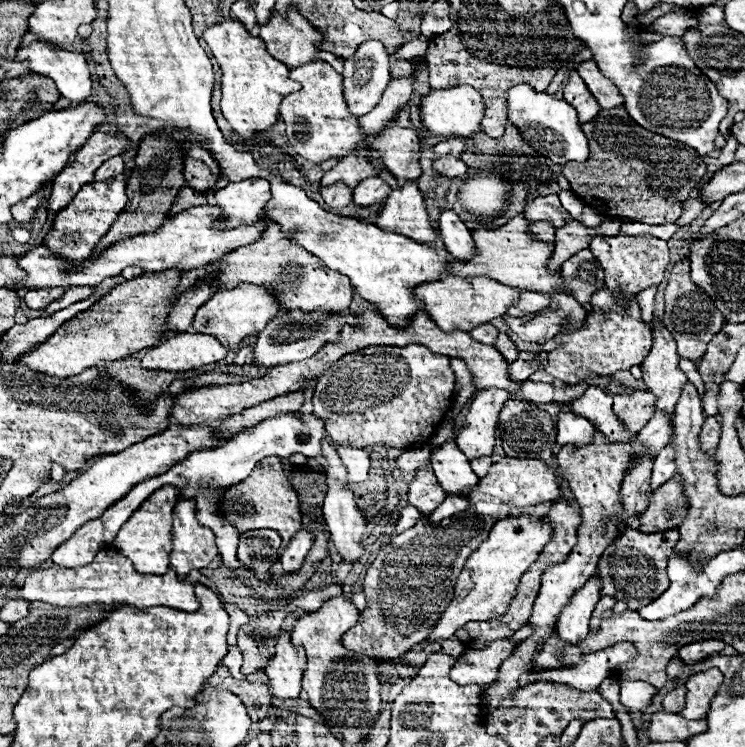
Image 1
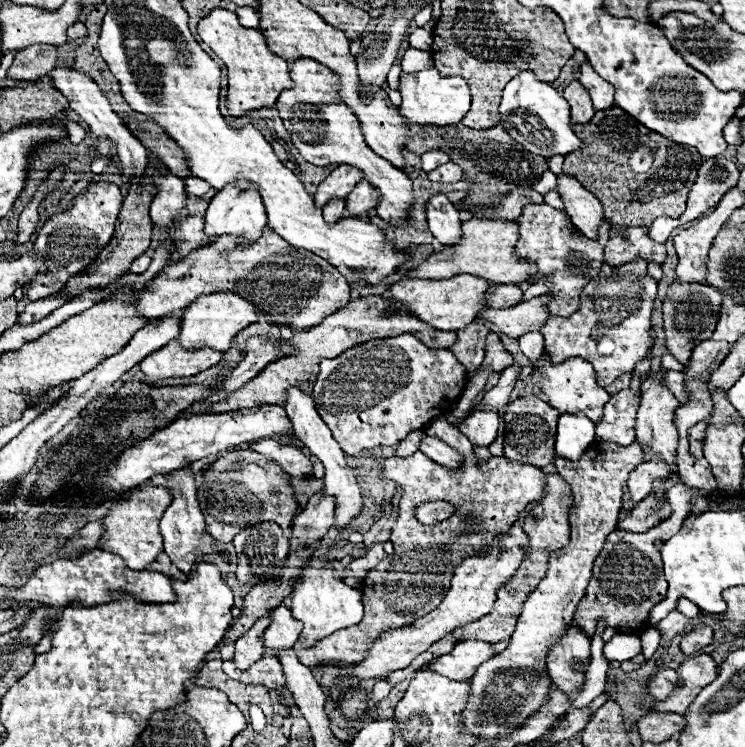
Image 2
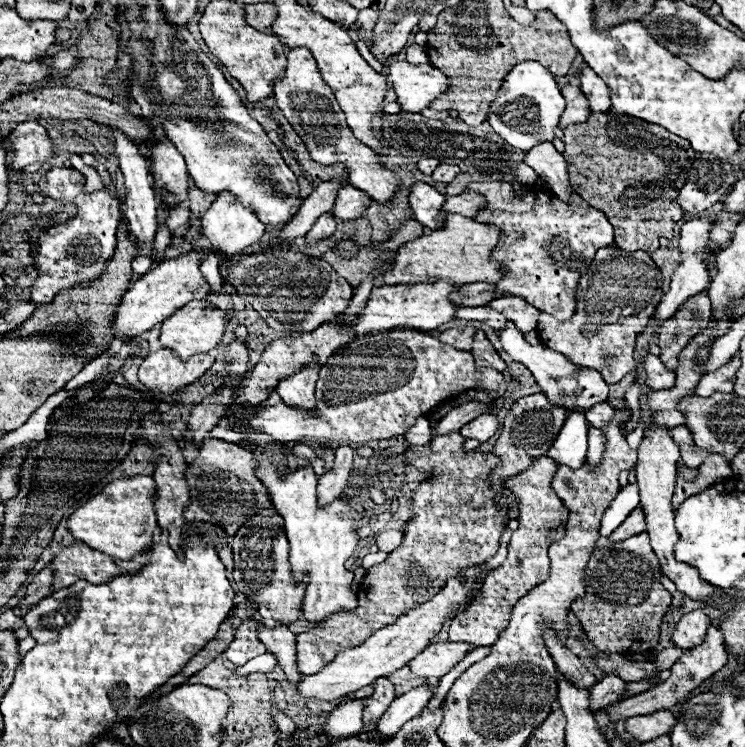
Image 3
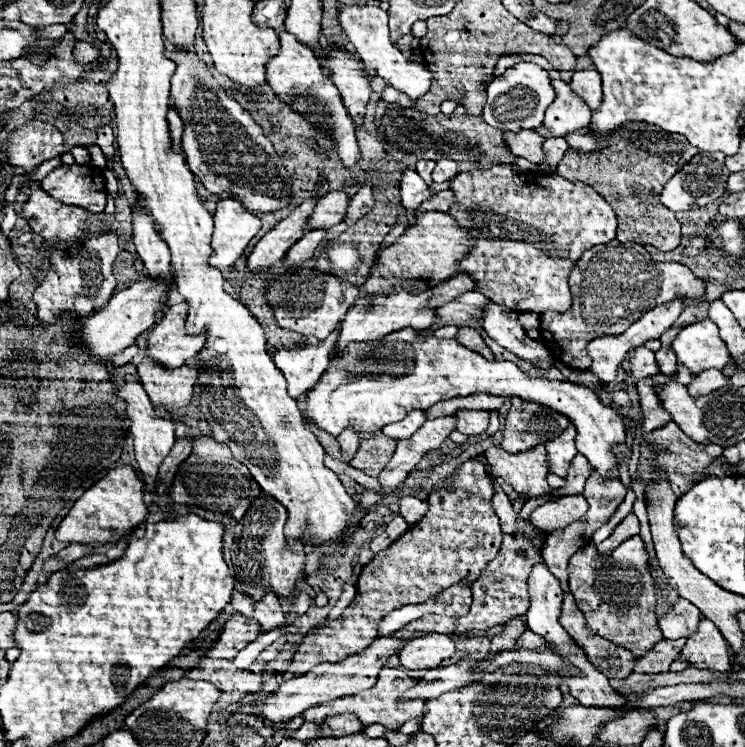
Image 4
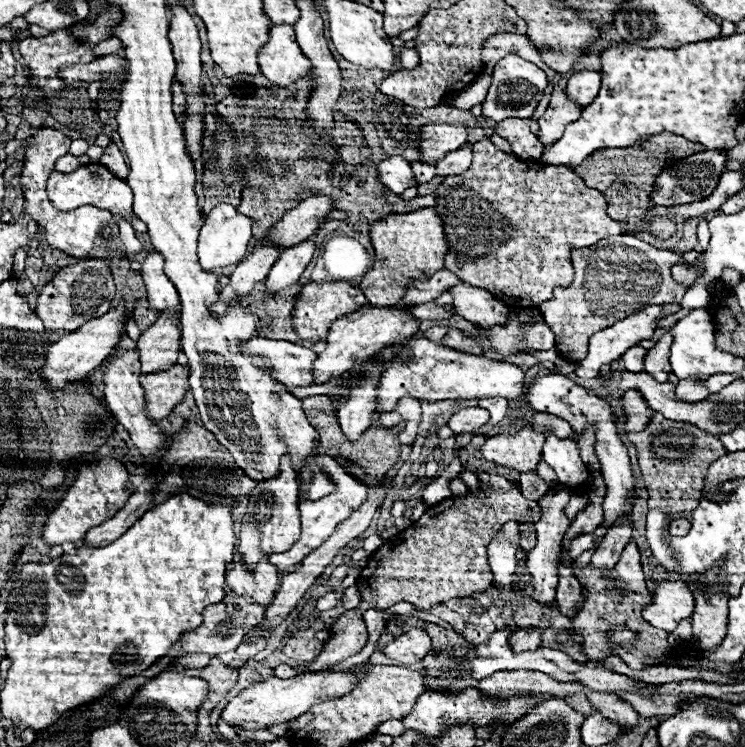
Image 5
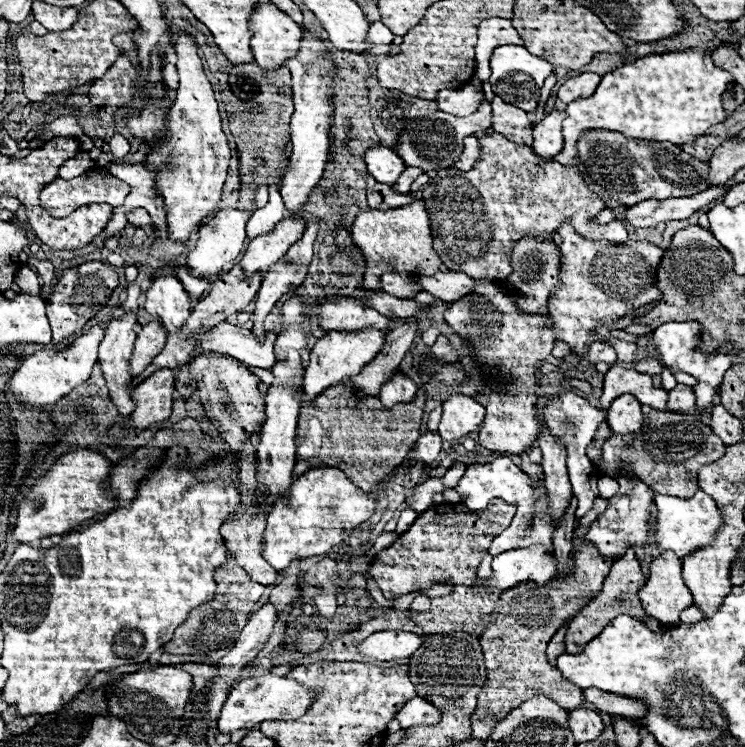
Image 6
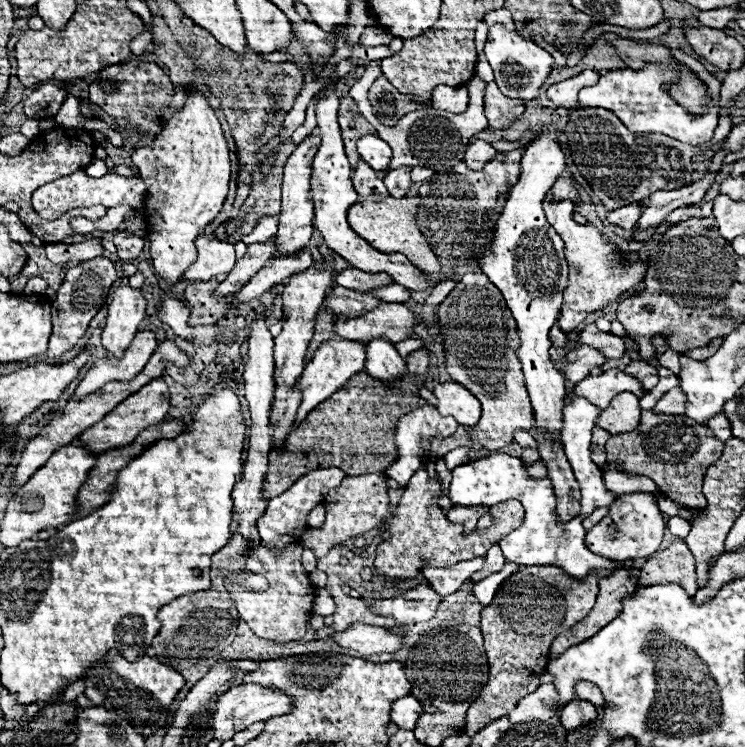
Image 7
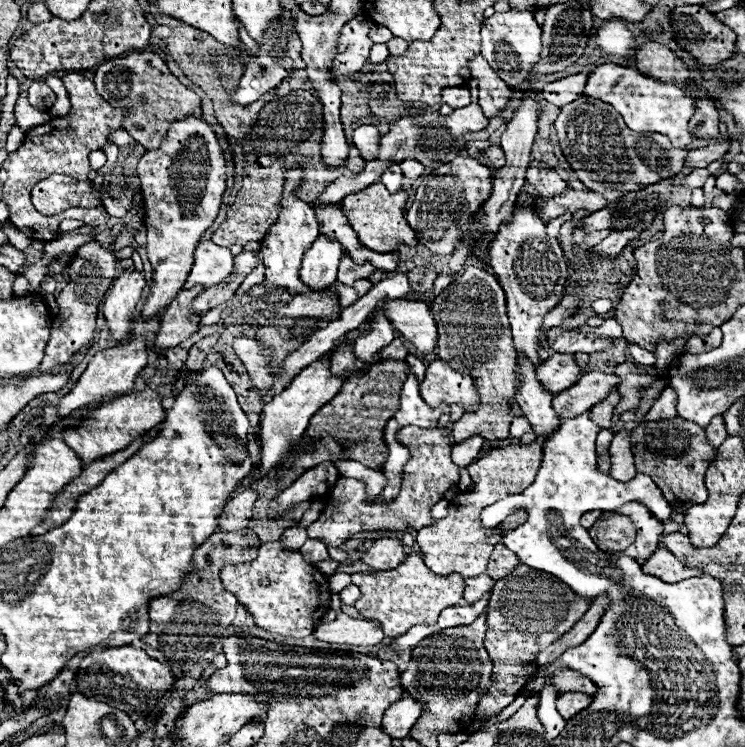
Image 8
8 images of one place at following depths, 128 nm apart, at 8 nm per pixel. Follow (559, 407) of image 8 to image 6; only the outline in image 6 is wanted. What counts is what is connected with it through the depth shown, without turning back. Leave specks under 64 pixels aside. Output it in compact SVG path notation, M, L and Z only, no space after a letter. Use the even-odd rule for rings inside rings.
M610 366L604 378L600 404L608 410L612 400L616 400L622 394L634 394L640 404L670 412L670 408L666 406L668 392L664 388L654 388L650 376L644 376L642 372L636 372L634 368Z

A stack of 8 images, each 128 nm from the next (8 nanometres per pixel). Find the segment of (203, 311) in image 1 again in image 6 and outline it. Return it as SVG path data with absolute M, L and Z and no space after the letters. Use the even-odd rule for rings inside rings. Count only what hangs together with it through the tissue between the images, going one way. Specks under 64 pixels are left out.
M150 322L148 326L142 328L142 332L136 336L136 348L130 360L130 370L134 376L142 374L144 368L160 354L160 350L164 350L166 344L166 336L168 332L164 330L162 322Z

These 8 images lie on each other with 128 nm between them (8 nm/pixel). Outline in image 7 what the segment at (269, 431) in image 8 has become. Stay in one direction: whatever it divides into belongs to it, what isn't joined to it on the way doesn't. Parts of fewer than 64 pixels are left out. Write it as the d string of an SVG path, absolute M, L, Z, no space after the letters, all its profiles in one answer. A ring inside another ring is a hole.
M334 336L332 340L326 340L318 346L318 350L314 352L312 360L306 364L302 378L298 382L300 390L302 390L302 404L298 408L298 416L296 416L296 426L306 418L306 414L310 410L314 410L320 402L324 402L326 398L330 398L334 392L338 392L348 378L352 378L354 374L364 370L364 360L366 360L366 352L364 352L364 342L356 342L356 340L344 340L340 336Z

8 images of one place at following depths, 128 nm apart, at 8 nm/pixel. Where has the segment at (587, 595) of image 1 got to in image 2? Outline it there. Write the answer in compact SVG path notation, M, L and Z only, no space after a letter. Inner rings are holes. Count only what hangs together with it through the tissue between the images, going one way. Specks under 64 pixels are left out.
M570 624L568 632L560 636L556 648L548 654L548 672L552 682L574 700L580 694L580 686L586 682L586 676L576 672L570 664L574 658L586 660L590 656L590 638L578 624Z

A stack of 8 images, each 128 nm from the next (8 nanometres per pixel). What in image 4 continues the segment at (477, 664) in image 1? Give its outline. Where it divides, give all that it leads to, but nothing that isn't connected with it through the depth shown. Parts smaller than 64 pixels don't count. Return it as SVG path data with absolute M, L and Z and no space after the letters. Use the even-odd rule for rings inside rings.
M430 634L422 638L408 640L406 648L398 654L400 662L408 670L428 670L440 668L444 660L450 660L456 652L454 640L444 634Z

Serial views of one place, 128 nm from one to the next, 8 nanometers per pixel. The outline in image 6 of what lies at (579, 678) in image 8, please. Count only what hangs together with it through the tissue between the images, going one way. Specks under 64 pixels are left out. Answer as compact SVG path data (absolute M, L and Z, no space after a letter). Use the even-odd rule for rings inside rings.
M586 688L584 690L584 700L592 702L598 710L612 714L612 716L624 716L624 718L642 718L648 714L648 706L630 696L618 696L612 692L604 692L598 688Z

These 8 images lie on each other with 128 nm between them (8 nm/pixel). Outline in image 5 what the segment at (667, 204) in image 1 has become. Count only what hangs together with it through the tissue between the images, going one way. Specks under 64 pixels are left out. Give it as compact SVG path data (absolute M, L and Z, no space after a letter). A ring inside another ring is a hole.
M656 134L650 136L648 140L636 142L634 146L628 148L616 148L612 154L592 154L588 160L584 160L578 166L568 166L572 172L576 172L590 188L596 188L604 192L607 201L607 213L616 222L622 222L624 234L634 234L634 232L650 232L652 236L660 240L668 240L670 236L676 234L676 224L670 218L664 216L652 216L650 210L656 206L650 200L650 192L654 190L654 180L656 176L672 162L682 160L684 156L692 156L696 152L704 152L704 146L690 142L682 136L672 136L672 134Z

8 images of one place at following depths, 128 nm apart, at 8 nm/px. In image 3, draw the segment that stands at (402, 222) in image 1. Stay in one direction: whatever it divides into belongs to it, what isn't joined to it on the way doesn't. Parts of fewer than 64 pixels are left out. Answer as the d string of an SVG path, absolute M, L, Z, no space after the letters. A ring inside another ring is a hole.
M308 48L288 50L286 76L280 82L276 82L274 98L278 108L286 116L286 120L292 124L292 128L304 142L312 160L324 166L330 166L336 162L346 164L350 172L350 184L368 192L376 202L390 204L390 200L396 196L396 192L402 186L400 178L384 166L384 162L378 158L378 154L372 148L368 148L366 144L360 144L360 140L352 134L352 130L346 124L344 112L340 110L334 98L334 92L324 84L320 68Z

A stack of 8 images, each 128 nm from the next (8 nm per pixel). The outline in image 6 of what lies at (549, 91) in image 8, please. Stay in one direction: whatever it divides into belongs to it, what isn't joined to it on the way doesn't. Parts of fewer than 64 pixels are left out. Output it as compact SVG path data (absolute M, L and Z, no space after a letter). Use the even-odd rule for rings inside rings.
M584 72L584 74L578 74L570 80L566 80L556 96L558 96L558 102L562 104L570 104L572 100L578 100L578 98L588 98L594 94L594 90L598 88L600 84L600 76L594 74L594 72Z

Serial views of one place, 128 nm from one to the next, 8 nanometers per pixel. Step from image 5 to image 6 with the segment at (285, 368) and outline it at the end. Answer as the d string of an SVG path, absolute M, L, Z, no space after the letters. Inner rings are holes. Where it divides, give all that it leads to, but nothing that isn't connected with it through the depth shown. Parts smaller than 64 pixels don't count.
M220 322L214 326L214 330L202 332L198 336L198 346L204 350L214 350L214 352L224 352L234 356L240 362L246 362L248 366L270 370L276 366L276 352L274 352L274 332L266 332L262 340L258 340L252 330Z

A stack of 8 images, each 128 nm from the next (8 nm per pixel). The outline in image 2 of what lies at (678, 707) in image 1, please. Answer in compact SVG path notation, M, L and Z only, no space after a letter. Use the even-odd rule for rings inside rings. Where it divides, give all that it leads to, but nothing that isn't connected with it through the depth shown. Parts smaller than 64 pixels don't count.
M662 668L656 676L648 680L648 692L656 700L666 700L666 696L670 696L676 686L678 686L678 676L670 668Z

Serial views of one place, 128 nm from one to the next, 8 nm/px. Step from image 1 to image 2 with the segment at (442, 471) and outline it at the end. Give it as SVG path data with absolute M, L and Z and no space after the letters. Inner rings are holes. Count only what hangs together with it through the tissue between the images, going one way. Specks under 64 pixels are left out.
M424 436L420 442L420 450L430 456L430 460L436 460L436 464L446 466L446 468L460 468L460 464L464 464L464 458L450 448L448 444L444 444L440 438L432 438L432 436Z

